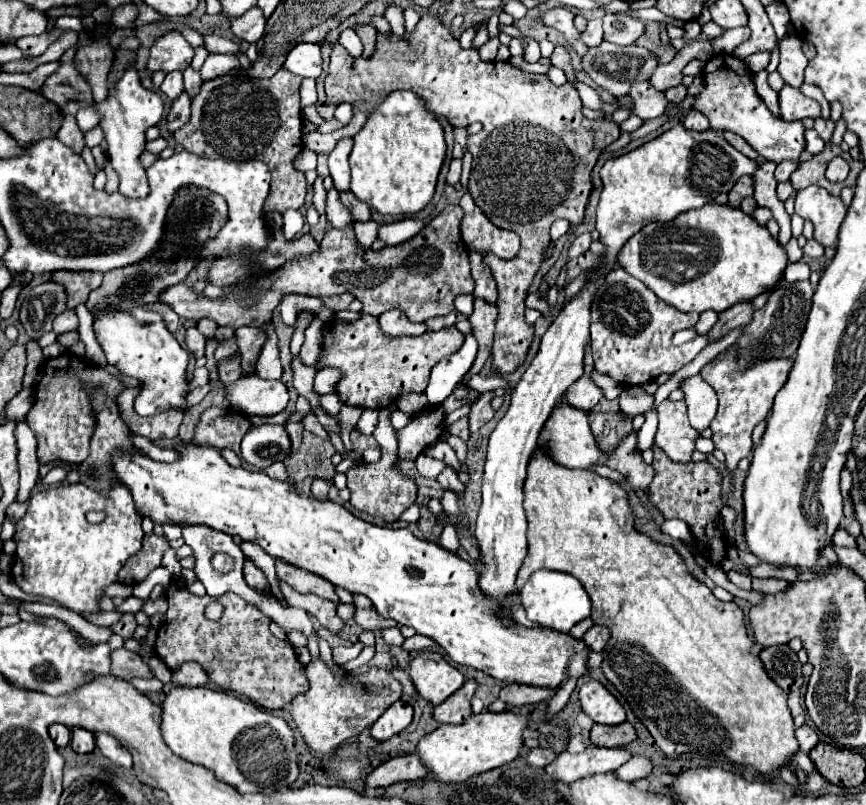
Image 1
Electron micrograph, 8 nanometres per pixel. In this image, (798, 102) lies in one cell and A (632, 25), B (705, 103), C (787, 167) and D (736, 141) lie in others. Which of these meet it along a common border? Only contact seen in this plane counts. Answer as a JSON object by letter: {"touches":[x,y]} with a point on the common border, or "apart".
{"A":"apart","B":{"touches":[789,120]},"C":"apart","D":"apart"}

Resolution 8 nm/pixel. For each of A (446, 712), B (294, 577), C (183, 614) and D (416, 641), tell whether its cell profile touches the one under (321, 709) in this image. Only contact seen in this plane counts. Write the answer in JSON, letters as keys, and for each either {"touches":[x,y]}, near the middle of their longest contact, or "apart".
{"A":"apart","B":"apart","C":{"touches":[306,690]},"D":"apart"}

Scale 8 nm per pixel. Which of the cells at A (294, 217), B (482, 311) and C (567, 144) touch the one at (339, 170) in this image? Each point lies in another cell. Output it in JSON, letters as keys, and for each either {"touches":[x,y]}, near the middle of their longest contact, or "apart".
{"A":"apart","B":"apart","C":{"touches":[338,140]}}

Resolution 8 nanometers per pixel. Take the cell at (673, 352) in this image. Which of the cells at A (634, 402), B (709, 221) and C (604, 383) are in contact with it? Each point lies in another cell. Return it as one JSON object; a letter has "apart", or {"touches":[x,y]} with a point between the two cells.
{"A":{"touches":[631,385]},"B":{"touches":[655,293]},"C":{"touches":[608,375]}}

